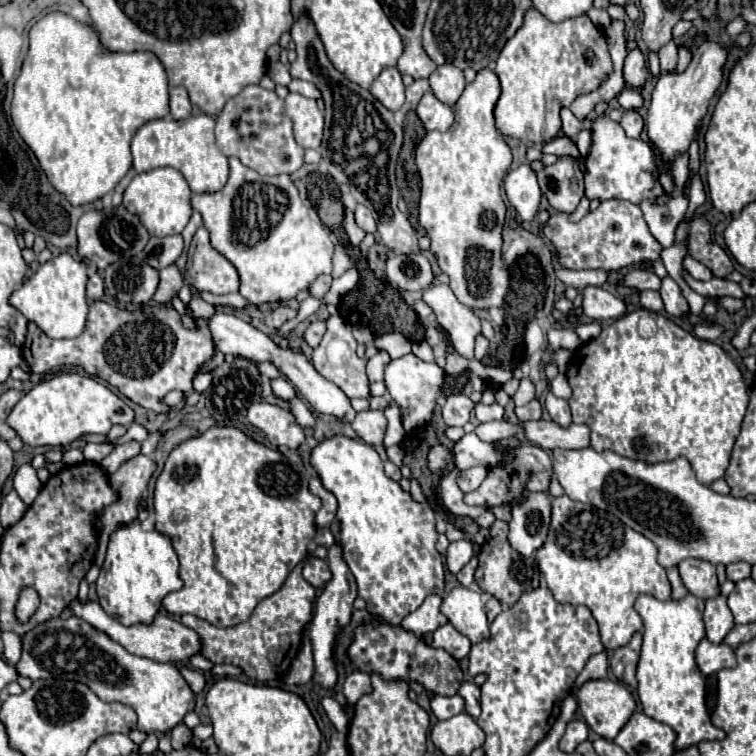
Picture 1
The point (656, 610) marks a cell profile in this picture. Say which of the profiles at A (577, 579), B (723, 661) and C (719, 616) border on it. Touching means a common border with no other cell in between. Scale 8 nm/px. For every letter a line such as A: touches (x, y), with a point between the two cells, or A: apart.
A: touches (637, 611)
B: touches (695, 659)
C: touches (702, 619)

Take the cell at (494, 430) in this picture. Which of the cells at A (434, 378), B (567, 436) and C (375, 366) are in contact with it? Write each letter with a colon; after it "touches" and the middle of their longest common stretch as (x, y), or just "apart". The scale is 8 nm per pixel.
A: apart
B: touches (520, 430)
C: apart

